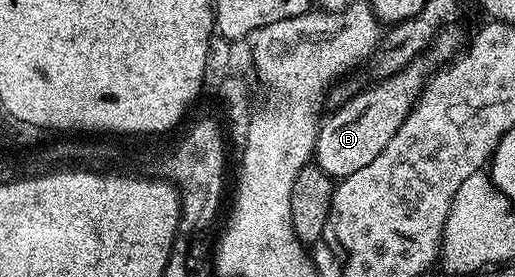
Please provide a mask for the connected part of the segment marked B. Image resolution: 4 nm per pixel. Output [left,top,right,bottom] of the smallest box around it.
[313,61,428,180]

